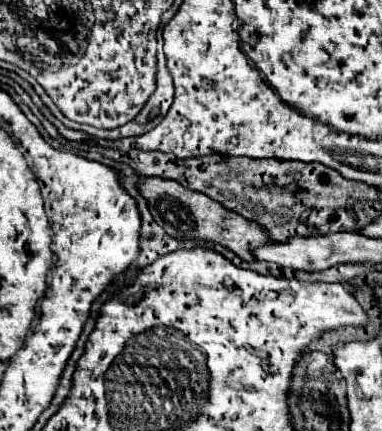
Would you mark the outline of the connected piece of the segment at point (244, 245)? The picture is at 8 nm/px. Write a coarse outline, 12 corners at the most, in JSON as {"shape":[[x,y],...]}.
{"shape":[[176,180],[140,184],[154,220],[178,240],[214,242],[244,262],[274,240]]}

